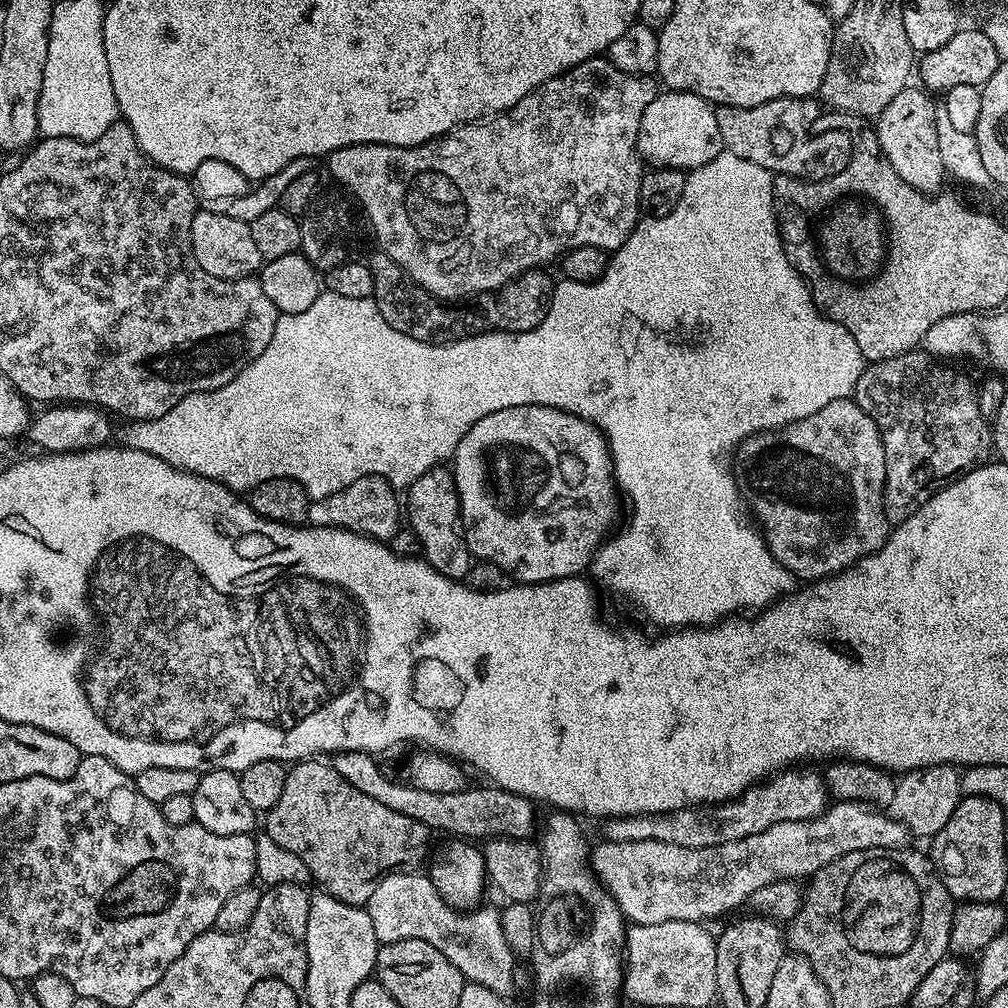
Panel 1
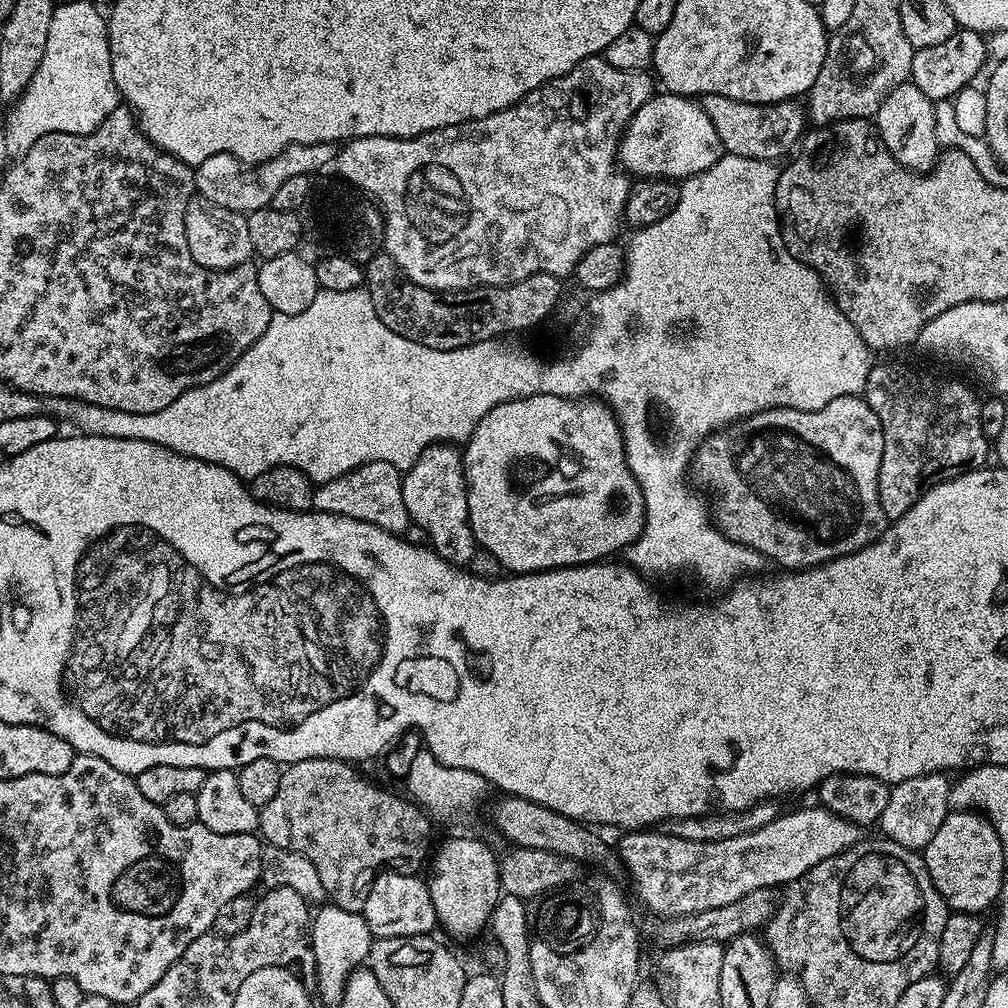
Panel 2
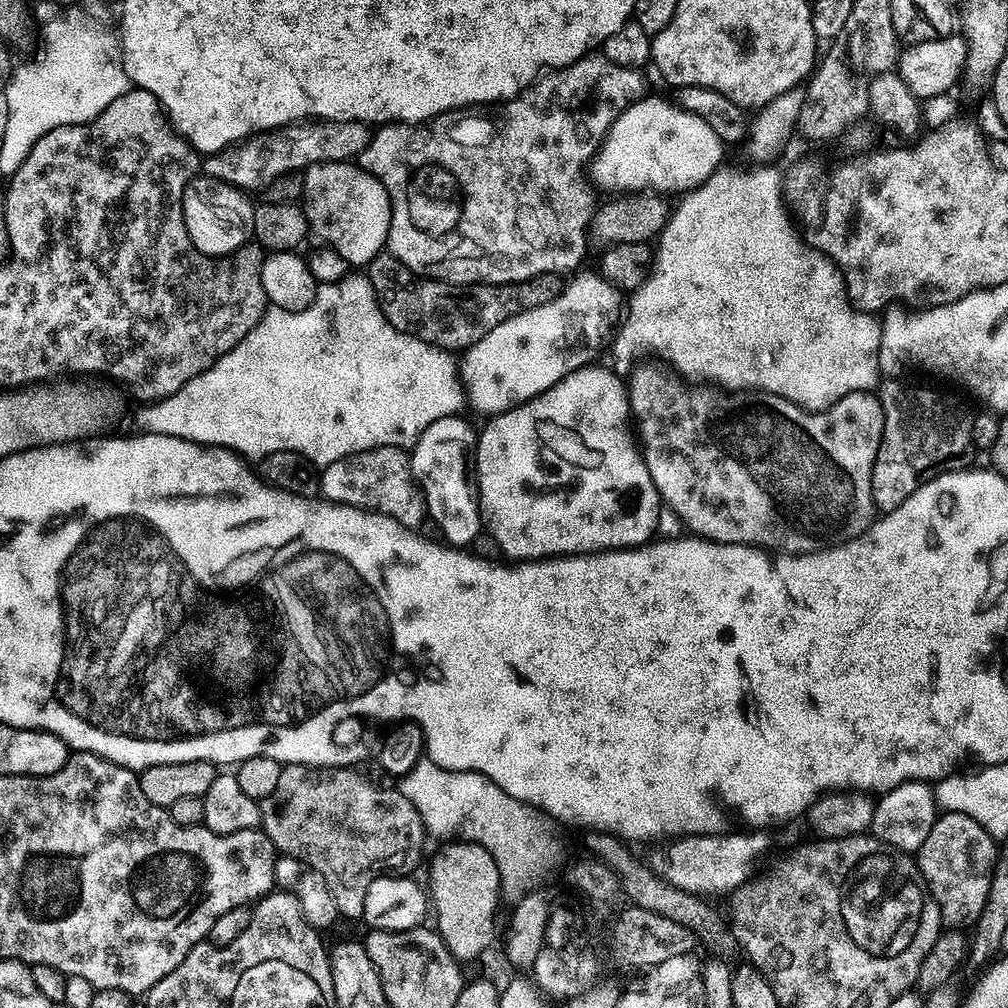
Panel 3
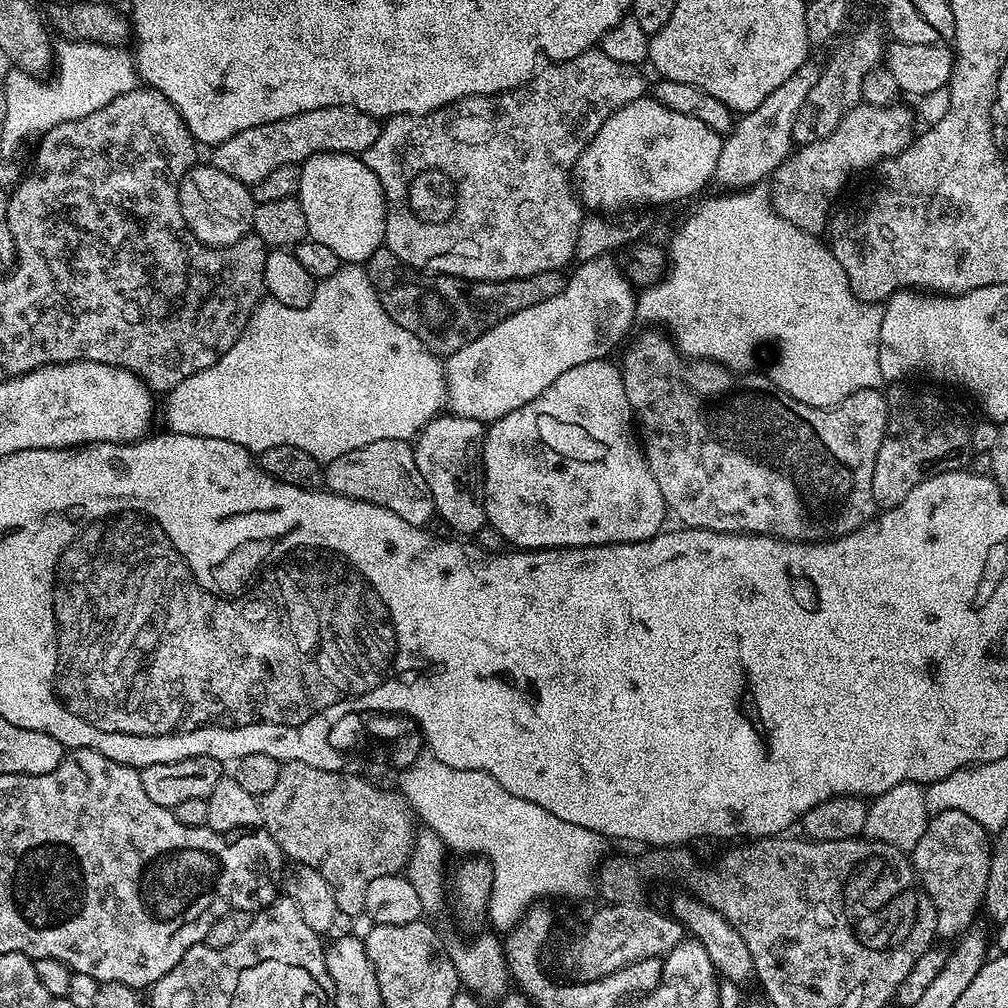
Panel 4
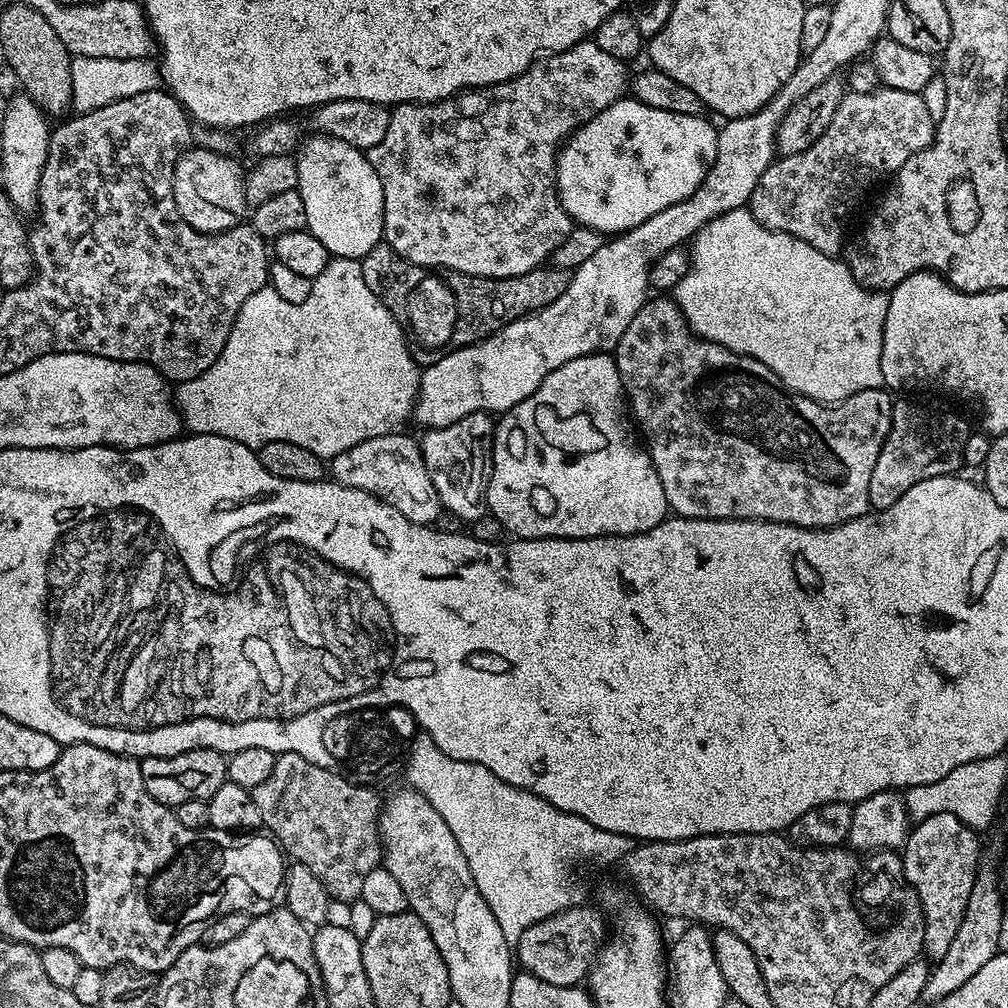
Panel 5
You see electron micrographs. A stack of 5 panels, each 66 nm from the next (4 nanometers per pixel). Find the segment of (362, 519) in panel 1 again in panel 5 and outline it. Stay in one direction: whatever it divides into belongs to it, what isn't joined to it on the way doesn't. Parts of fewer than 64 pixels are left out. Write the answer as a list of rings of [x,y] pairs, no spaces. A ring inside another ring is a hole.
[[[389,434],[370,438],[334,458],[336,464],[335,479],[354,490],[369,492],[382,502],[394,506],[398,514],[406,514],[415,524],[435,525],[436,519],[442,516],[442,505],[438,490],[430,478],[428,461],[424,458],[421,445],[408,436]]]

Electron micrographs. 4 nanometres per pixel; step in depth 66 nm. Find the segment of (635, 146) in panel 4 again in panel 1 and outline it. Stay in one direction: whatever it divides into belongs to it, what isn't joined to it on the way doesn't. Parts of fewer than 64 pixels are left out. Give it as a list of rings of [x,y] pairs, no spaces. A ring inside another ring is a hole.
[[[661,91],[654,98],[654,102],[650,102],[650,106],[646,106],[646,114],[642,114],[642,122],[638,126],[636,150],[640,153],[641,161],[652,166],[681,170],[706,166],[706,162],[718,158],[718,154],[724,151],[722,134],[718,134],[716,108],[709,104],[708,101],[703,100],[701,96],[695,96],[693,92]]]

